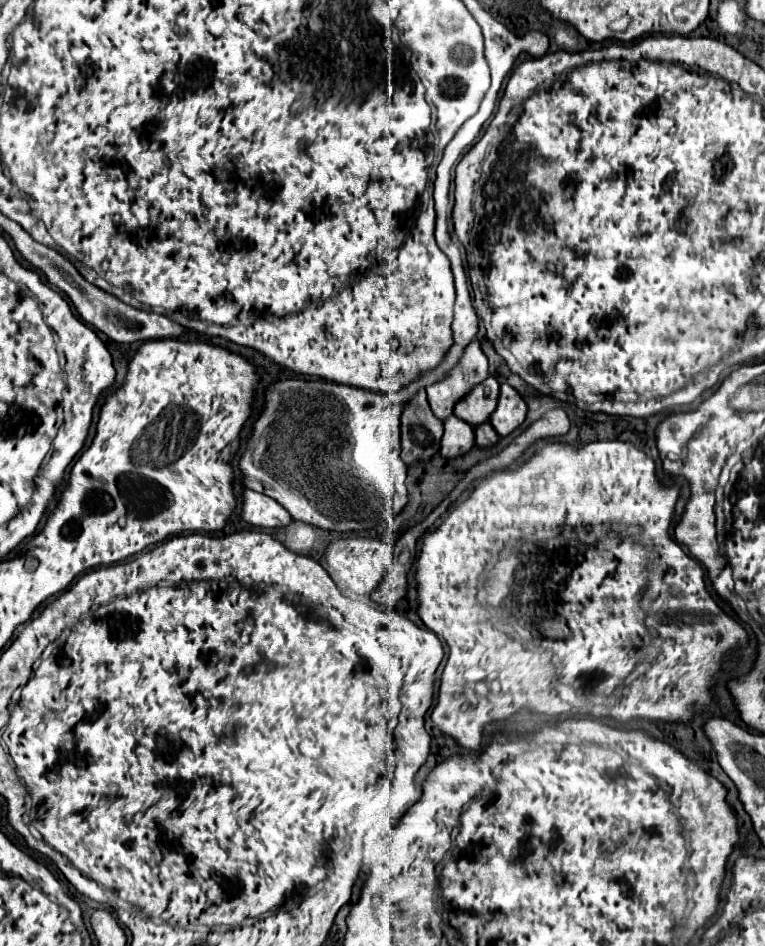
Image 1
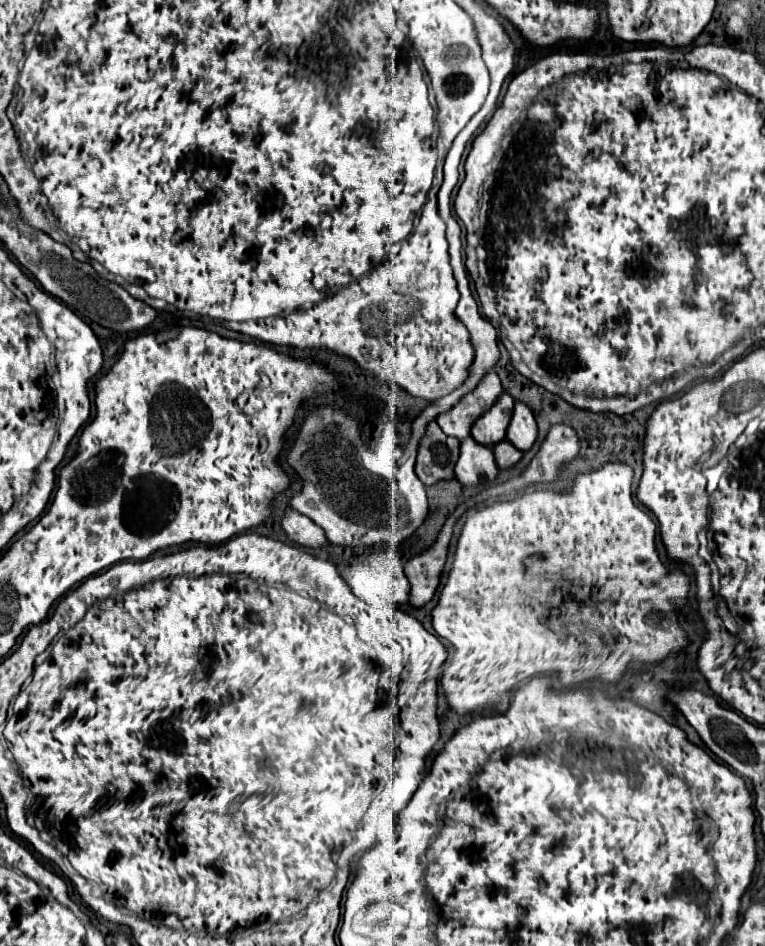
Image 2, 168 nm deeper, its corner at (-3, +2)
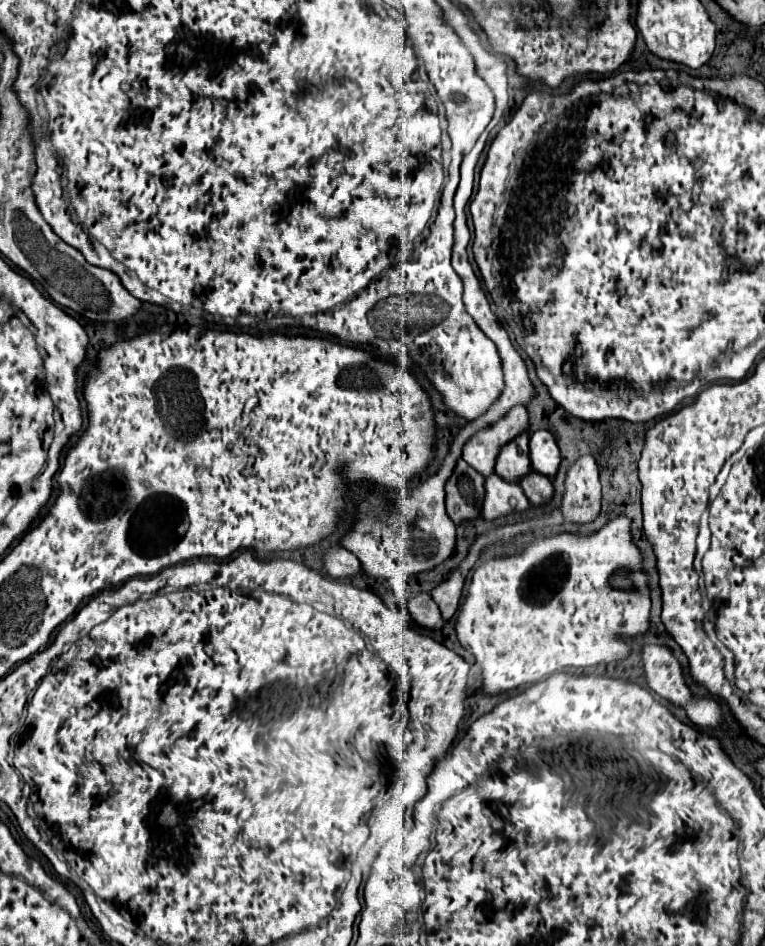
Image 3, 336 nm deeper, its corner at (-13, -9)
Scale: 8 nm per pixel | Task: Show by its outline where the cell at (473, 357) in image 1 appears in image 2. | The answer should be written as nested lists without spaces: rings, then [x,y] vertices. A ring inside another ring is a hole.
[[[491,372],[453,410],[441,414],[437,418],[437,424],[447,436],[455,436],[459,440],[467,438],[471,436],[471,426],[475,424],[475,418],[479,418],[479,414],[485,414],[495,404],[495,398],[499,398],[499,394],[503,394],[501,380],[497,374]]]

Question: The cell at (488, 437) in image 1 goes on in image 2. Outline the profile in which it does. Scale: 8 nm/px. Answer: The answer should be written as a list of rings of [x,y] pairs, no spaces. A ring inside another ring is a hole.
[[[507,440],[495,444],[493,446],[493,454],[495,454],[495,460],[497,460],[501,470],[513,468],[521,460],[521,456],[523,456],[523,452],[517,450],[515,446],[511,446],[511,442],[507,442]]]

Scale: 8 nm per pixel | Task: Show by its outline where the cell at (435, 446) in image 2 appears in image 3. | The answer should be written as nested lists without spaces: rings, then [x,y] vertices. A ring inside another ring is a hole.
[[[463,459],[457,461],[451,477],[447,479],[445,493],[447,493],[445,497],[447,515],[455,523],[475,519],[481,515],[481,497],[485,495],[483,475],[477,473]]]

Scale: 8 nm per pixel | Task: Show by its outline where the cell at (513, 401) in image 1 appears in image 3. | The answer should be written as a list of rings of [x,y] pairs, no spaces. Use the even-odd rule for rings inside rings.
[[[545,429],[533,431],[529,435],[529,449],[531,449],[529,459],[531,459],[533,471],[547,475],[547,477],[557,473],[561,455],[559,455],[559,447],[555,443],[555,437],[549,431],[545,431]]]

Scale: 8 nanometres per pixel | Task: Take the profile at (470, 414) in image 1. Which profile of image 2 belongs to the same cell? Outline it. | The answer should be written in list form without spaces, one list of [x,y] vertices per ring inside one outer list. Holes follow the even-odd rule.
[[[501,394],[497,404],[473,424],[471,436],[475,438],[475,442],[479,442],[481,446],[489,446],[489,448],[495,442],[503,442],[507,436],[507,426],[511,422],[513,404],[515,400],[509,394]]]

